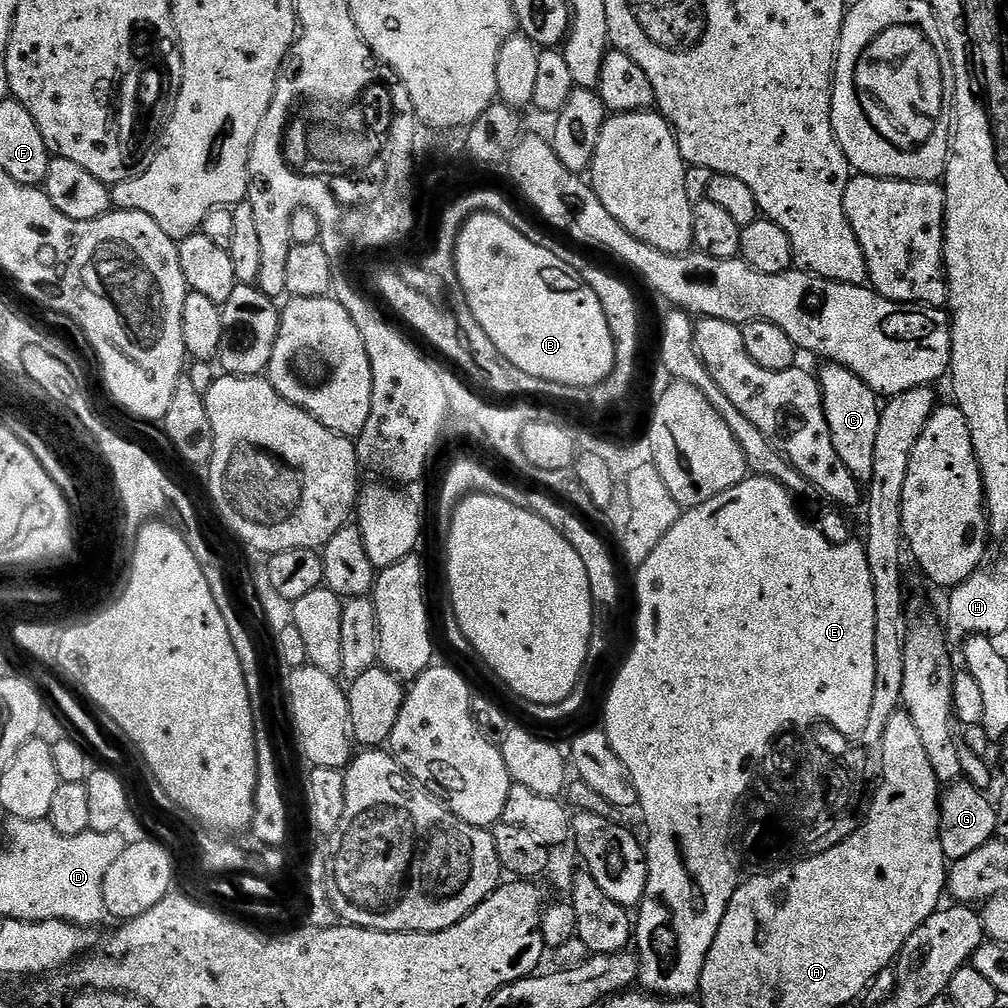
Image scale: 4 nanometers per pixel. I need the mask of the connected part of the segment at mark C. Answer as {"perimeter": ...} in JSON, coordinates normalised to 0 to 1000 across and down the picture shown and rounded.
{"perimeter":[[[824,359],[818,360],[816,364],[812,369],[812,376],[827,446],[849,476],[860,478],[867,470],[867,438],[871,436],[874,398],[863,387],[863,383],[851,375],[851,371]]]}

